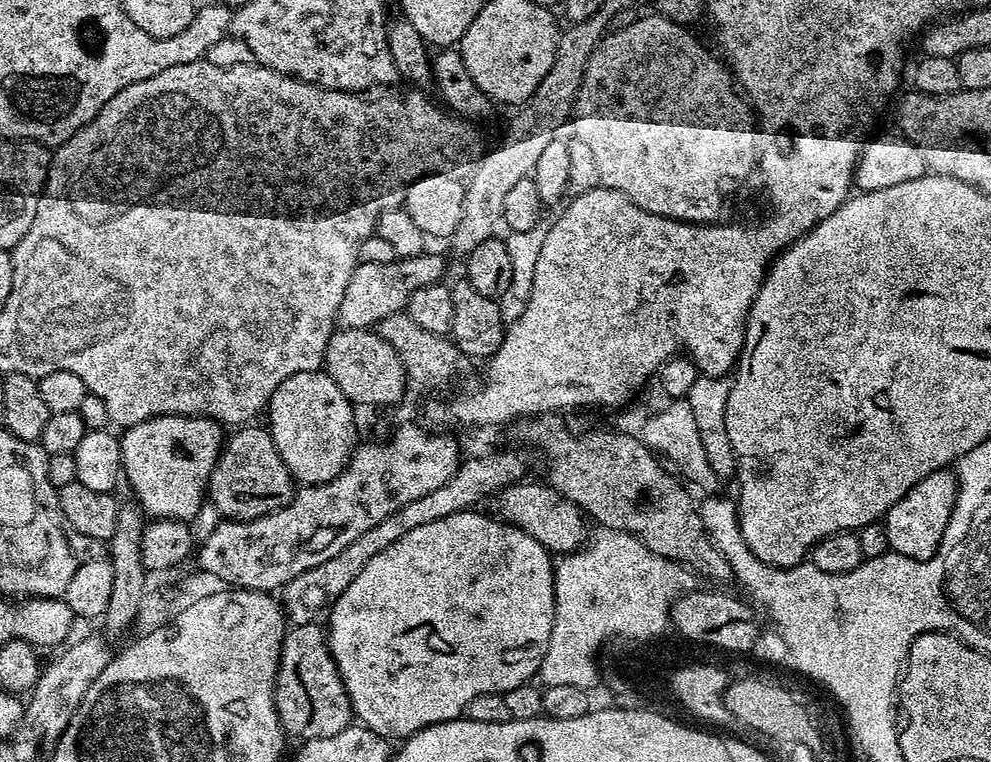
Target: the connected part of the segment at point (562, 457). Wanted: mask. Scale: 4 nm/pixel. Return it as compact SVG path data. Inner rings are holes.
M541 414L521 419L515 425L517 438L544 455L548 463L547 483L558 490L562 498L574 502L585 517L596 519L599 527L629 532L663 560L679 560L697 577L733 579L730 562L722 550L716 548L705 529L697 501L692 501L691 494L683 488L685 485L659 464L657 454L639 435L580 432L575 436L564 425L562 417L560 414Z

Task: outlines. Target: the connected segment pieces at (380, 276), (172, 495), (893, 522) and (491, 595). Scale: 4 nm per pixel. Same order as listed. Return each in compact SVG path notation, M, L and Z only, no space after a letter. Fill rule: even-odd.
M432 250L422 256L396 259L394 262L357 263L350 282L346 282L346 294L342 294L342 306L338 306L336 319L341 328L372 328L382 318L407 309L410 294L427 284L439 284L444 277L444 260Z
M152 416L146 422L138 422L132 428L123 429L120 436L126 484L132 487L135 503L149 517L157 520L195 521L201 504L206 500L208 479L219 459L225 433L217 421L208 416Z
M948 468L932 472L918 482L893 506L882 523L888 535L891 551L915 560L929 560L944 537L950 514L956 505L956 474Z
M480 510L455 512L446 518L438 518L438 522L430 522L427 526L417 526L415 530L410 530L410 534L398 538L398 542L386 546L382 554L374 554L374 558L370 558L370 562L362 566L362 574L358 574L358 578L354 578L354 582L350 582L350 586L342 590L336 603L331 605L327 613L328 624L326 623L328 648L332 651L338 674L346 686L346 694L352 703L353 717L374 734L392 742L403 741L424 728L463 717L464 708L473 698L478 698L478 694L503 694L514 686L529 683L539 673L556 621L552 573L554 560L548 549L542 547L534 538L530 538L526 530L518 530L512 524L505 524L495 515L487 515L483 516Z

